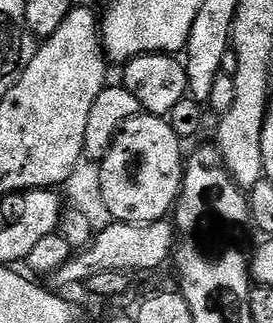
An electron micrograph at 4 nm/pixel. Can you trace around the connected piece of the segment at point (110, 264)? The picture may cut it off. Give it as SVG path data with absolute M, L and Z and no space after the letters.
M168 218L160 219L154 223L118 223L106 222L106 227L96 232L93 242L83 250L70 254L69 260L53 272L52 286L73 287L84 285L95 273L104 271L153 271L164 263L170 262L175 242L175 228Z

